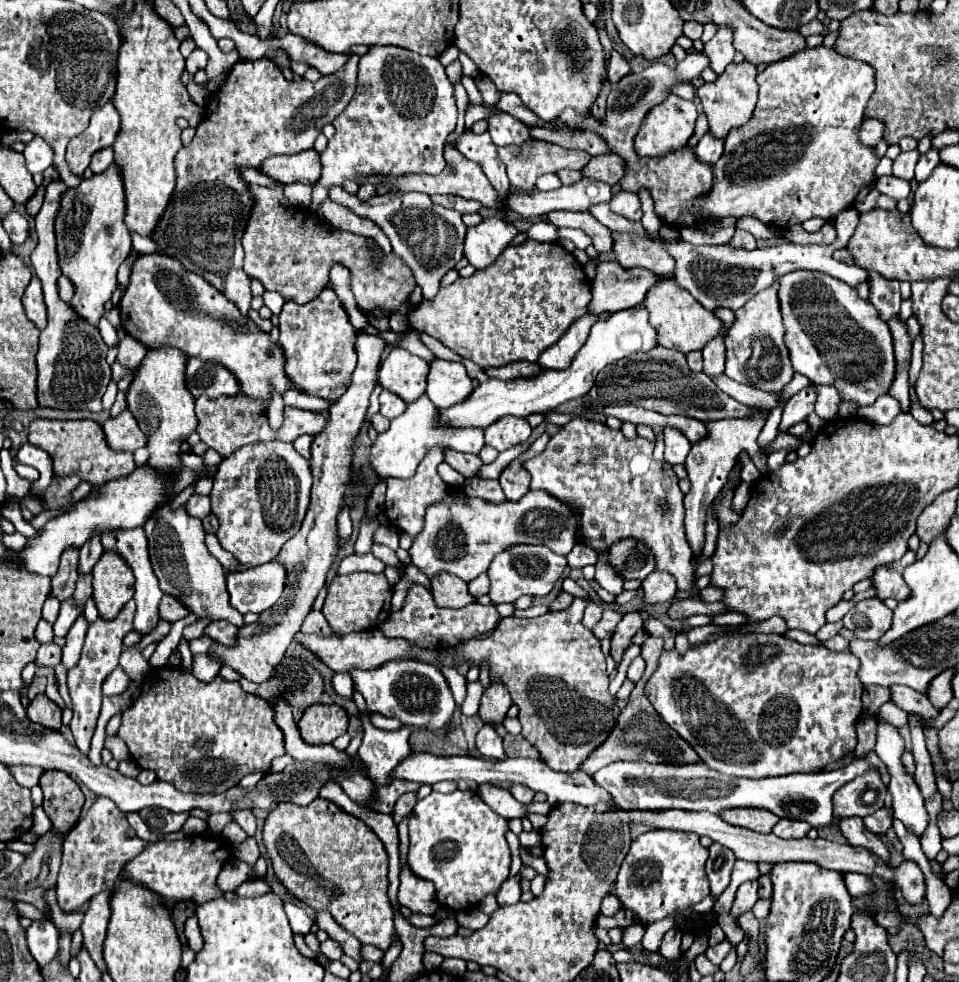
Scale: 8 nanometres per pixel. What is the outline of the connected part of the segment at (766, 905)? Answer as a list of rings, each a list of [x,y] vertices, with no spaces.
[[[758,898],[758,902],[756,902],[754,908],[752,908],[752,912],[756,914],[758,920],[762,920],[762,918],[768,916],[768,912],[770,912],[770,904],[772,904],[772,898]]]

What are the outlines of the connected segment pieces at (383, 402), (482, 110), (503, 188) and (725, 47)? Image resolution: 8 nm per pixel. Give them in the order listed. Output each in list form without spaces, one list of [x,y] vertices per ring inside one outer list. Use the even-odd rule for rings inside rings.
[[[382,390],[382,394],[380,394],[380,414],[382,416],[386,416],[388,420],[394,420],[404,410],[406,410],[406,402],[404,400],[398,400],[398,396],[394,396],[392,392]]]
[[[468,106],[468,110],[466,110],[466,128],[472,128],[472,124],[474,122],[478,122],[478,120],[488,120],[488,116],[492,114],[494,110],[490,108],[486,108],[486,106]]]
[[[464,130],[456,138],[456,150],[462,152],[468,160],[480,164],[496,192],[500,196],[506,196],[506,192],[510,190],[510,180],[506,176],[504,162],[498,158],[497,146],[488,132],[474,134],[472,130]]]
[[[718,28],[716,36],[704,44],[704,54],[710,58],[710,68],[720,74],[732,60],[734,60],[734,46],[732,46],[732,32],[730,28]]]

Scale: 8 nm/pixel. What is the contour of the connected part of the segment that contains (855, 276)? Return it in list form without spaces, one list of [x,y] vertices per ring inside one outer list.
[[[678,240],[672,244],[664,242],[664,244],[678,266],[678,276],[674,276],[676,284],[682,286],[684,290],[688,290],[710,312],[714,312],[718,308],[730,308],[736,312],[738,308],[742,308],[746,304],[746,300],[756,296],[760,290],[770,288],[778,276],[792,272],[792,270],[818,270],[828,276],[840,278],[850,286],[856,286],[866,280],[864,268],[842,264],[832,256],[836,250],[832,244],[802,246],[802,244],[792,244],[792,242],[784,240],[784,242],[778,242],[776,246],[756,248],[752,252],[738,250],[730,244],[694,246],[684,240]]]

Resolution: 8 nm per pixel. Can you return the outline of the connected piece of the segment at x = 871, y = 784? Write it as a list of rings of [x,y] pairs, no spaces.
[[[866,772],[866,776],[858,776],[858,780],[852,780],[838,788],[832,796],[834,802],[834,826],[838,826],[840,820],[850,816],[868,816],[874,814],[884,806],[886,798],[886,786],[880,780],[878,772]]]

